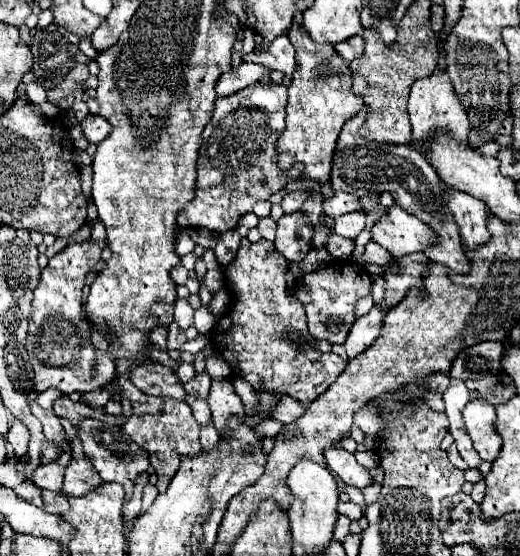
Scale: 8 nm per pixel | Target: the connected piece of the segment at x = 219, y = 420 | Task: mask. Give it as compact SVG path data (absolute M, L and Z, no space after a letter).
M213 380L207 402L209 402L211 414L213 414L213 424L219 434L225 432L225 422L229 416L237 416L239 420L245 418L243 402L235 394L231 380Z

